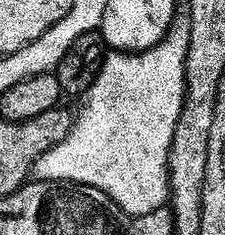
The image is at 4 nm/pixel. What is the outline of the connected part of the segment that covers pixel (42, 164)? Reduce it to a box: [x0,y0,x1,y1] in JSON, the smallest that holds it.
[33,21,190,215]

